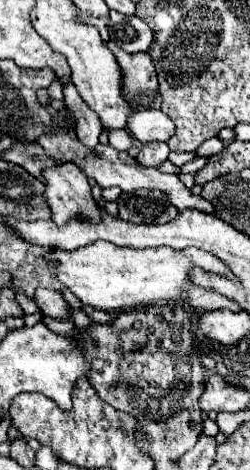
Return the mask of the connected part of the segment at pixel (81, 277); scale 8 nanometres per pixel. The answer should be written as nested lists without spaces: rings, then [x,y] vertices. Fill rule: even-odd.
[[[95,241],[91,245],[73,249],[73,251],[51,251],[47,259],[57,261],[57,277],[61,283],[73,291],[81,303],[91,305],[95,309],[103,311],[129,311],[137,307],[147,305],[159,305],[159,303],[171,303],[171,305],[183,305],[189,297],[191,267],[199,267],[203,271],[211,271],[215,275],[227,275],[231,279],[231,271],[223,267],[221,259],[215,259],[215,255],[199,249],[191,251],[175,251],[171,247],[151,247],[151,249],[127,249],[117,247],[107,241]]]

